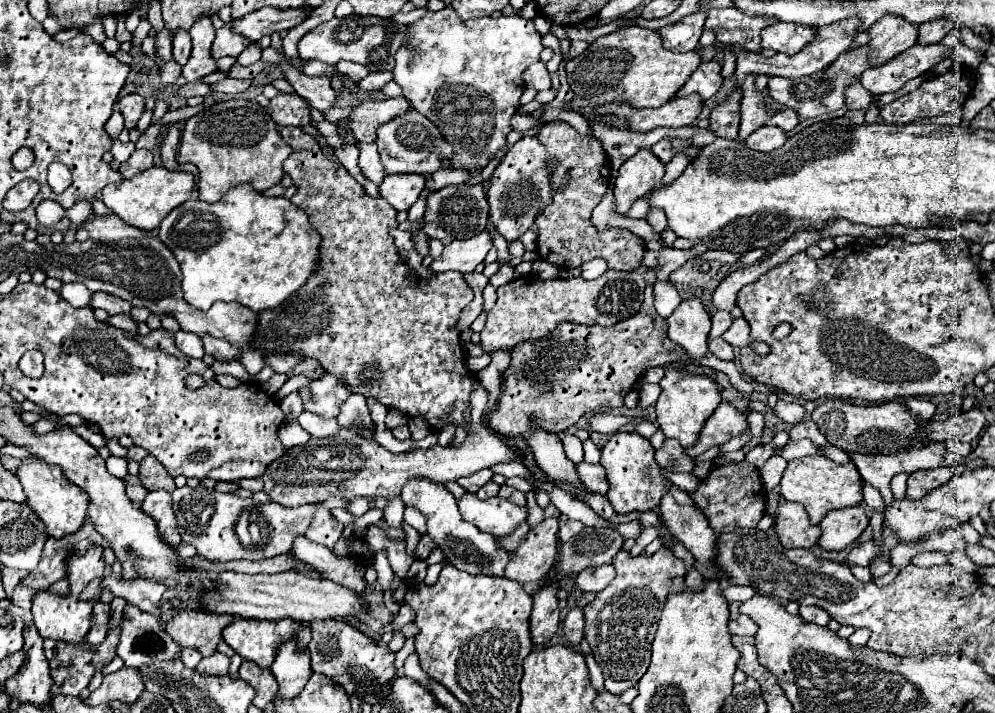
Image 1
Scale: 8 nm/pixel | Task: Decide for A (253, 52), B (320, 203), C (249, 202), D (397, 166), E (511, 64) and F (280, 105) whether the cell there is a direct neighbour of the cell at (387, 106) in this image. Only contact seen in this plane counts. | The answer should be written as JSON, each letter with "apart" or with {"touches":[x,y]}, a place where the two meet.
{"A":"apart","B":"apart","C":"apart","D":{"touches":[388,121]},"E":{"touches":[406,100]},"F":"apart"}

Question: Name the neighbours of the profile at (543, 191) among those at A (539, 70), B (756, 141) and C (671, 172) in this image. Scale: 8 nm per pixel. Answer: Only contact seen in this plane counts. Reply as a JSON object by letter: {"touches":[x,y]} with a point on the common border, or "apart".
{"A":"apart","B":"apart","C":"apart"}

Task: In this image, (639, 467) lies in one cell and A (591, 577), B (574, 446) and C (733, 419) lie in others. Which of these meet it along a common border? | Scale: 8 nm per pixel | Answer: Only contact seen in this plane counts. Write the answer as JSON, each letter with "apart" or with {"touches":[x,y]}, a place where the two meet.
{"A":"apart","B":"apart","C":"apart"}

